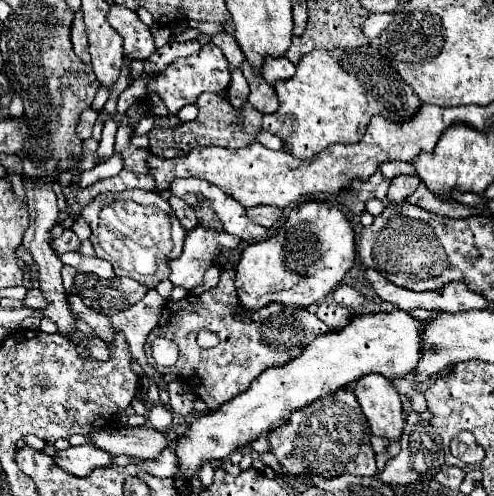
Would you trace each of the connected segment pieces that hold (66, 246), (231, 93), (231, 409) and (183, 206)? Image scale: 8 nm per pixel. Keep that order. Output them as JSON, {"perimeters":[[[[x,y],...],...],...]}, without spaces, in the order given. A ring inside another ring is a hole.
{"perimeters":[[[[64,229],[64,233],[58,239],[50,241],[52,249],[56,253],[66,253],[66,251],[76,251],[80,247],[80,239],[72,233],[72,229]]],[[[230,65],[228,69],[230,69],[230,75],[232,75],[232,81],[230,81],[230,87],[228,87],[228,97],[232,97],[234,109],[240,109],[246,103],[250,89],[248,89],[248,83],[246,83],[240,67]]],[[[394,309],[390,313],[358,315],[344,329],[316,337],[316,341],[312,341],[300,357],[292,359],[288,365],[266,369],[244,393],[236,395],[232,401],[226,401],[220,405],[220,409],[196,419],[188,433],[178,439],[178,475],[192,479],[206,459],[226,459],[234,449],[244,447],[258,437],[266,437],[272,429],[286,425],[288,417],[296,409],[304,409],[316,399],[336,393],[362,375],[380,373],[388,379],[414,375],[420,353],[424,351],[424,325],[426,321]]],[[[172,195],[172,197],[168,199],[168,203],[170,203],[170,207],[172,207],[174,215],[180,219],[180,223],[182,223],[182,227],[184,227],[186,231],[190,231],[190,229],[194,229],[194,227],[198,225],[198,219],[196,219],[196,215],[194,215],[192,207],[190,207],[186,201],[182,201],[180,197]]]]}

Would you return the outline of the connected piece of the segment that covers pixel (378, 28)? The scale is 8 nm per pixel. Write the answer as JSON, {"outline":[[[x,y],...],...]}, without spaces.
{"outline":[[[370,13],[370,17],[364,23],[364,35],[370,39],[378,37],[392,19],[394,19],[394,13]]]}

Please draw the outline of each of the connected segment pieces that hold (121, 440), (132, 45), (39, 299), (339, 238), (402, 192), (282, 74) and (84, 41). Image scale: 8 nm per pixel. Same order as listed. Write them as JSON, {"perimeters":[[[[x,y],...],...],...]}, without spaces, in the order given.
{"perimeters":[[[[110,427],[92,433],[92,445],[112,455],[132,455],[140,459],[156,459],[168,449],[168,437],[152,427]]],[[[112,5],[108,11],[108,21],[124,39],[124,55],[128,65],[136,61],[144,61],[156,51],[150,29],[128,7]]],[[[28,289],[26,297],[24,297],[24,305],[32,307],[32,309],[44,309],[46,301],[44,301],[44,295],[40,295],[38,289]]],[[[306,201],[298,209],[292,209],[286,217],[284,225],[266,241],[250,243],[236,265],[236,291],[240,297],[240,305],[246,309],[260,309],[270,301],[292,305],[292,307],[308,307],[312,303],[322,301],[344,275],[352,269],[356,257],[354,245],[354,227],[348,217],[328,201]]],[[[416,175],[394,177],[390,183],[390,189],[388,189],[388,201],[390,203],[402,203],[404,197],[412,195],[418,185],[420,185],[420,177],[416,177]]],[[[266,57],[262,65],[262,75],[270,85],[274,85],[280,79],[294,77],[294,73],[296,73],[296,67],[286,57]]],[[[82,9],[76,11],[74,15],[74,23],[72,23],[72,45],[74,45],[74,51],[76,55],[84,61],[84,63],[90,63],[90,57],[88,57],[88,33],[84,29],[84,21],[82,21]]]]}

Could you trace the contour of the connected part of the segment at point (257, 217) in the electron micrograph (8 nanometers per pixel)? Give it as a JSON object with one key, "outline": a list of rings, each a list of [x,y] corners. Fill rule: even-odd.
{"outline":[[[258,205],[252,209],[246,209],[246,215],[248,215],[248,219],[252,219],[254,223],[258,223],[262,227],[272,227],[280,219],[282,209],[272,207],[272,205]]]}

